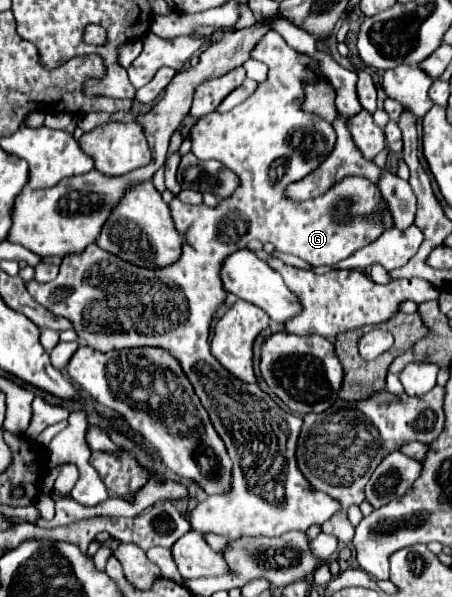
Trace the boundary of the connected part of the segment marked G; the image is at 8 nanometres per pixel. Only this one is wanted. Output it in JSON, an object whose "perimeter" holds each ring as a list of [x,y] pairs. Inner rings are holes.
{"perimeter":[[[271,30],[259,40],[259,46],[251,50],[251,58],[259,60],[269,68],[269,78],[259,86],[245,102],[235,106],[233,110],[221,114],[207,114],[199,118],[191,128],[191,152],[200,160],[210,159],[223,162],[229,170],[233,170],[241,178],[241,186],[235,194],[227,200],[221,200],[217,208],[209,208],[205,204],[191,206],[183,204],[181,200],[173,198],[169,204],[175,228],[183,238],[183,254],[179,262],[165,268],[139,268],[131,266],[129,262],[115,258],[115,254],[107,254],[97,244],[87,246],[79,254],[67,254],[61,262],[59,276],[53,282],[37,284],[31,280],[27,290],[49,312],[65,316],[73,322],[75,332],[79,334],[81,342],[95,348],[95,350],[121,350],[121,348],[139,348],[139,346],[159,346],[161,350],[169,350],[169,354],[183,366],[189,382],[195,388],[195,394],[203,402],[203,408],[209,412],[211,424],[215,432],[223,438],[227,446],[227,454],[233,462],[231,470],[231,492],[227,494],[211,494],[205,502],[199,502],[193,510],[189,510],[189,524],[191,530],[199,534],[221,534],[227,540],[235,538],[257,538],[257,536],[279,536],[289,530],[307,530],[313,524],[323,524],[331,514],[337,510],[337,504],[321,492],[311,490],[309,482],[303,478],[295,464],[295,444],[303,424],[301,416],[289,414],[279,408],[257,384],[245,384],[231,376],[209,352],[209,324],[213,312],[225,300],[225,290],[219,280],[221,262],[233,254],[235,250],[245,248],[251,240],[271,242],[279,252],[299,256],[311,266],[335,266],[337,262],[349,258],[355,250],[375,242],[383,232],[379,220],[363,220],[373,210],[379,210],[383,202],[377,186],[367,182],[367,178],[343,178],[327,190],[327,194],[305,200],[293,202],[285,198],[283,190],[287,184],[297,182],[311,174],[333,150],[335,146],[335,130],[329,122],[321,120],[315,114],[301,112],[303,102],[303,88],[301,82],[315,82],[323,78],[315,60],[305,54],[295,52],[287,46],[281,34]],[[339,200],[351,200],[351,214],[355,214],[351,224],[333,224],[331,222],[331,206]]]}

